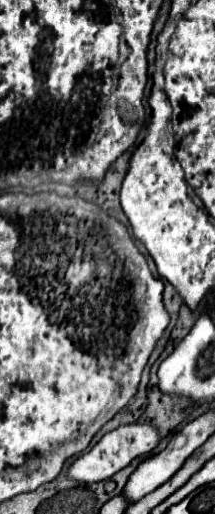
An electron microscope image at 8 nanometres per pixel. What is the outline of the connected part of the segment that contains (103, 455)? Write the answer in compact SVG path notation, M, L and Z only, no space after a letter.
M132 423L132 425L122 425L110 433L106 433L88 453L84 453L82 457L78 457L70 469L68 475L80 483L98 483L98 481L106 481L110 479L114 473L118 473L120 469L128 467L132 463L132 459L142 457L150 451L154 451L160 443L160 435L158 429L154 425L140 425L140 423Z

